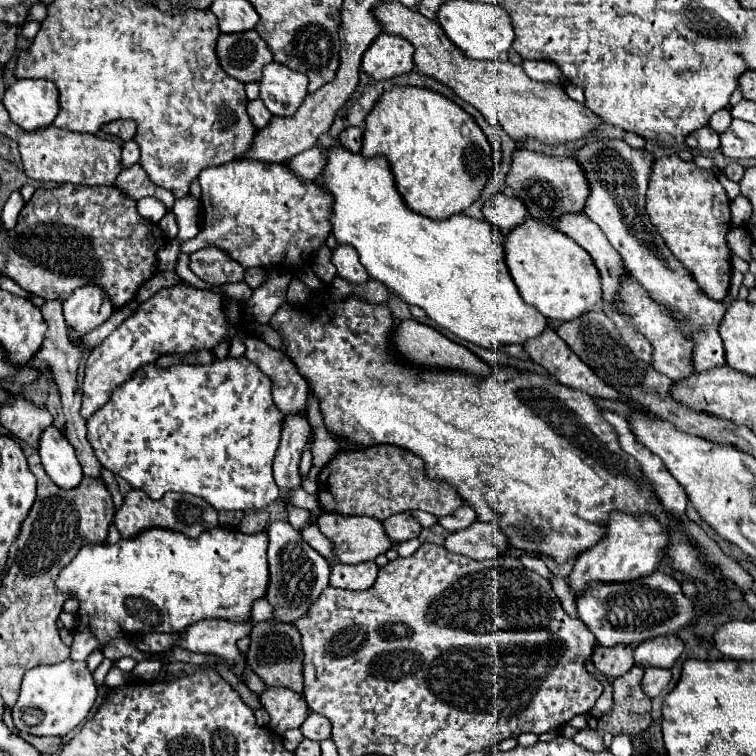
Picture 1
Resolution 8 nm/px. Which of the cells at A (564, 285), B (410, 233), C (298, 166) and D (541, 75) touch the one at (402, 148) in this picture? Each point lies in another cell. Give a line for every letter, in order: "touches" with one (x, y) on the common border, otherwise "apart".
A: apart
B: touches (399, 192)
C: apart
D: apart

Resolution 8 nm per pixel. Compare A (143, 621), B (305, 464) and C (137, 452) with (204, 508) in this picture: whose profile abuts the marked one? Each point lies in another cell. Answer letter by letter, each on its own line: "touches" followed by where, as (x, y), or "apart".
A: touches (165, 529)
B: apart
C: touches (177, 491)

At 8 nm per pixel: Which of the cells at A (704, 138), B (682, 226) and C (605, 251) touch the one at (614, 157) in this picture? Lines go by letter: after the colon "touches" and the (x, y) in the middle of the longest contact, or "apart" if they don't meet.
A: apart
B: touches (671, 251)
C: touches (607, 240)

